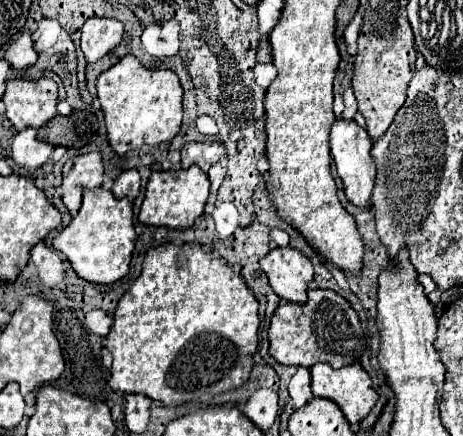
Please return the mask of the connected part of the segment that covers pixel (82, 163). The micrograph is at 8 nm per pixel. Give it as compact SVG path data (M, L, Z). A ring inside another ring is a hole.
M100 152L80 154L80 156L70 158L64 164L62 200L72 216L76 216L80 210L82 190L84 188L98 188L102 184L102 176L104 176L104 166L102 166Z

